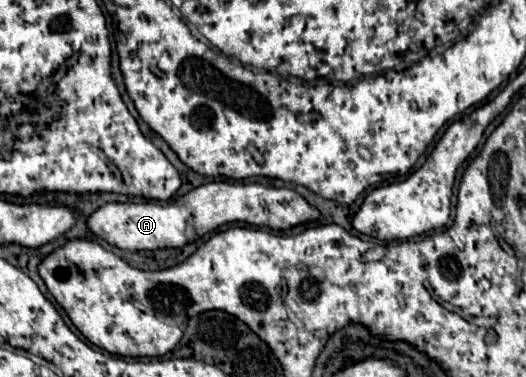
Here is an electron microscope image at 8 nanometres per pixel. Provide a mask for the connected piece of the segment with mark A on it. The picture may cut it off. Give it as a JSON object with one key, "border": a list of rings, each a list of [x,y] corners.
{"border":[[[210,182],[194,188],[192,192],[172,202],[114,202],[100,206],[90,218],[88,228],[104,238],[110,246],[118,246],[130,252],[178,248],[198,236],[204,236],[230,222],[248,222],[254,226],[266,226],[272,230],[290,230],[294,226],[314,222],[320,218],[316,206],[308,204],[298,192],[290,188],[274,188],[264,184],[244,182]]]}

